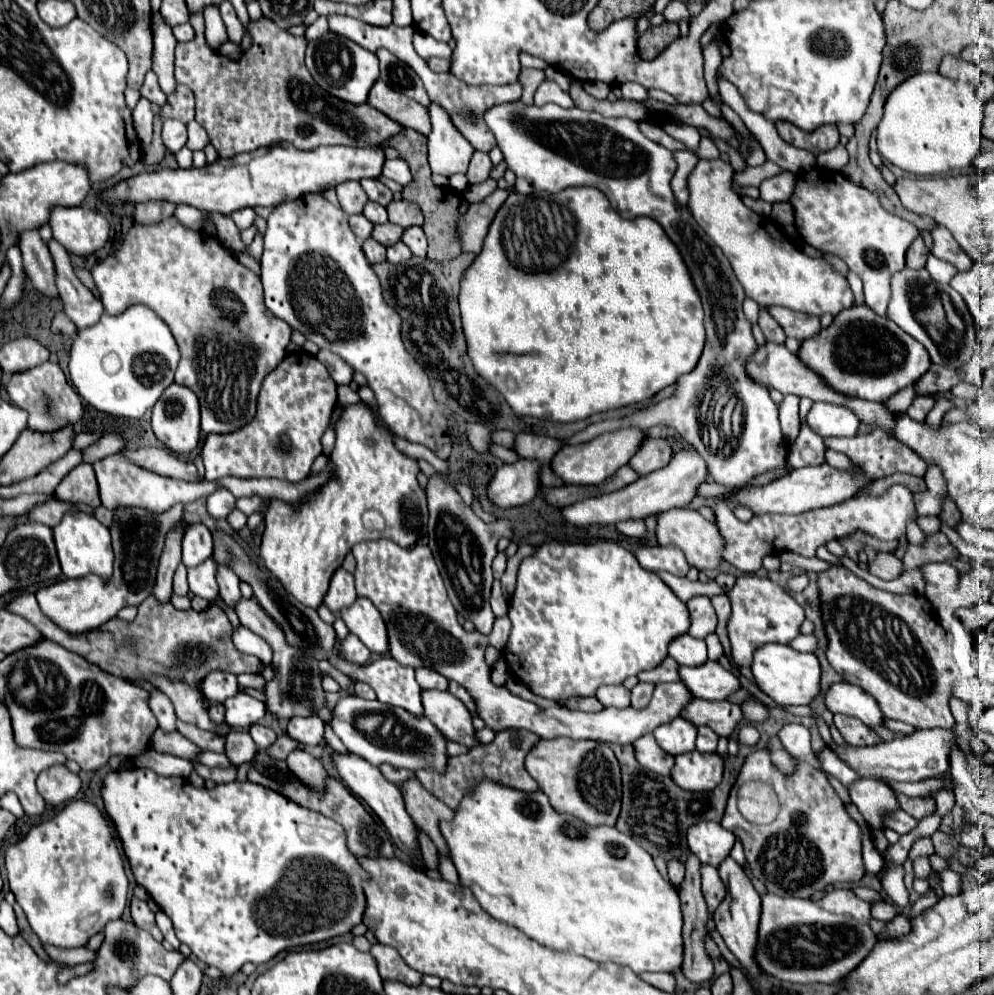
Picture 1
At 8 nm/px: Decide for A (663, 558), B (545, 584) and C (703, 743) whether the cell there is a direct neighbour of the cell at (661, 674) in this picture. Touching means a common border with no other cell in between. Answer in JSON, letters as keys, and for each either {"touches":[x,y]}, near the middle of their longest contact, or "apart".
{"A":"apart","B":{"touches":[652,668]},"C":"apart"}

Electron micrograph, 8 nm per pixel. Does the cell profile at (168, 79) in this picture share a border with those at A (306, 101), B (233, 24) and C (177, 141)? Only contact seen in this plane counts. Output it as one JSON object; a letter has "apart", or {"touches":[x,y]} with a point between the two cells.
{"A":{"touches":[174,64]},"B":"apart","C":"apart"}

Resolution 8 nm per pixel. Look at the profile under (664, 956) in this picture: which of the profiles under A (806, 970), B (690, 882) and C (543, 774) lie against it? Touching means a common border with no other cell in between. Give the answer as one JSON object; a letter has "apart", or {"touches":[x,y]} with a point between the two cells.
{"A":"apart","B":{"touches":[682,927]},"C":{"touches":[572,814]}}

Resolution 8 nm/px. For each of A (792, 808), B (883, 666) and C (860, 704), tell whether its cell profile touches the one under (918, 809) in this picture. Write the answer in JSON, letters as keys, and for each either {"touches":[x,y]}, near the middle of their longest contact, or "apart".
{"A":"apart","B":"apart","C":"apart"}

